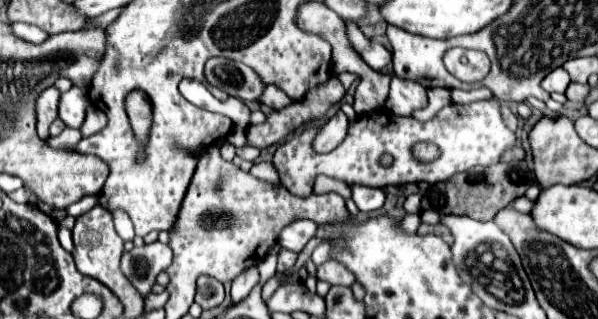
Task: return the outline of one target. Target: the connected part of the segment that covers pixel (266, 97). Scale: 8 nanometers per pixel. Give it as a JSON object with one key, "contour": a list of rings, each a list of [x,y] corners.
{"contour":[[[268,85],[264,91],[262,91],[262,97],[258,99],[262,105],[268,105],[270,109],[284,109],[292,103],[292,99],[282,93],[282,89],[274,87],[274,85]]]}

